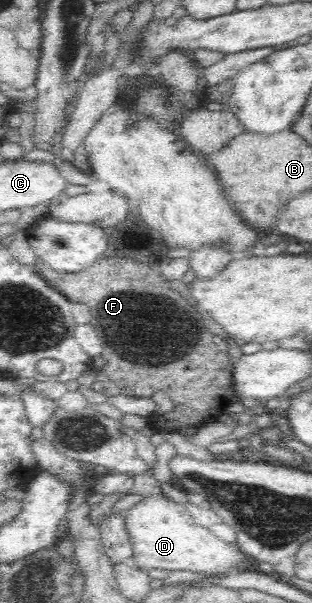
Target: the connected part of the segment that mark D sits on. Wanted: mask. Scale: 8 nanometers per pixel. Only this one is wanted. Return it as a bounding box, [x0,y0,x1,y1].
[126,494,247,579]

